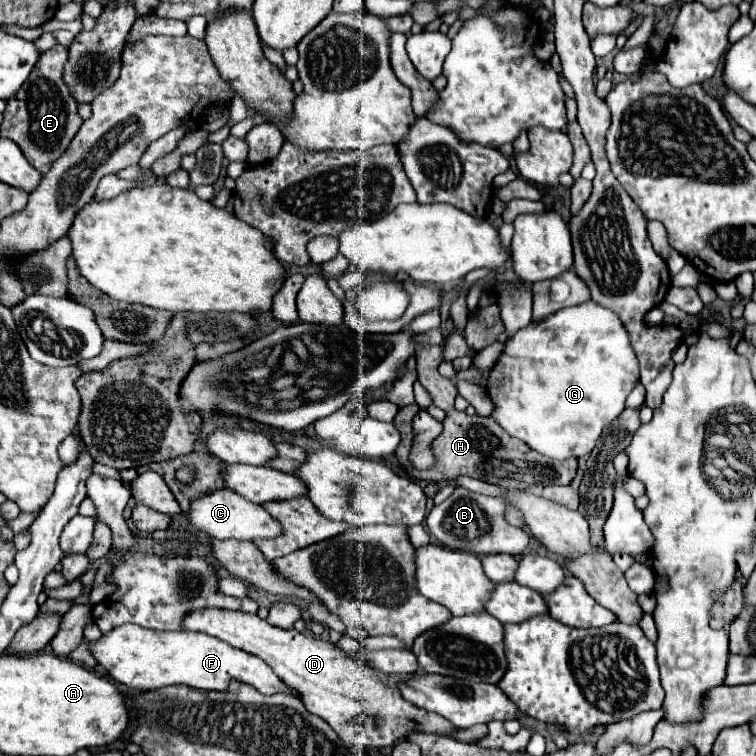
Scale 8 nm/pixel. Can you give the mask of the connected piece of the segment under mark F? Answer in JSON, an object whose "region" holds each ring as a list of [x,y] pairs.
{"region":[[[125,624],[89,642],[89,652],[113,680],[135,692],[157,690],[171,684],[185,684],[199,690],[227,690],[231,680],[251,684],[261,694],[291,692],[261,658],[201,632],[159,632],[137,624]]]}

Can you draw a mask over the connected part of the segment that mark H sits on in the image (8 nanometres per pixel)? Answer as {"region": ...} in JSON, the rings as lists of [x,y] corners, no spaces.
{"region":[[[409,405],[400,408],[393,420],[393,424],[397,426],[399,434],[401,434],[401,442],[395,450],[397,460],[405,466],[405,470],[409,472],[409,476],[417,478],[417,480],[453,480],[459,474],[467,474],[471,478],[489,482],[489,484],[497,484],[503,486],[507,490],[523,490],[527,486],[533,484],[569,484],[575,476],[577,470],[577,460],[551,460],[545,458],[541,454],[537,454],[535,450],[531,450],[525,442],[509,436],[497,422],[493,422],[491,418],[483,418],[483,416],[467,416],[465,412],[459,412],[455,408],[447,408],[447,415],[443,420],[443,434],[439,438],[435,438],[435,442],[431,444],[431,452],[435,456],[435,466],[429,470],[417,470],[407,462],[407,450],[411,450],[413,444],[413,416],[415,416],[420,408],[416,405]]]}

